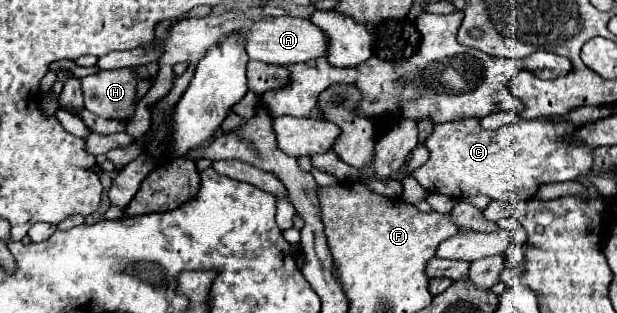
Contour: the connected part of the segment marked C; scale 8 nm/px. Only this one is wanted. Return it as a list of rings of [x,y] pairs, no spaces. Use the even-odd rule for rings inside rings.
[[[478,118],[444,122],[434,126],[434,132],[426,138],[430,158],[416,168],[412,176],[430,194],[444,194],[450,198],[490,196],[508,202],[528,200],[540,184],[574,180],[590,168],[590,148],[564,144],[574,130],[576,126],[564,122],[552,124],[546,120],[524,118],[492,132],[482,130]]]

